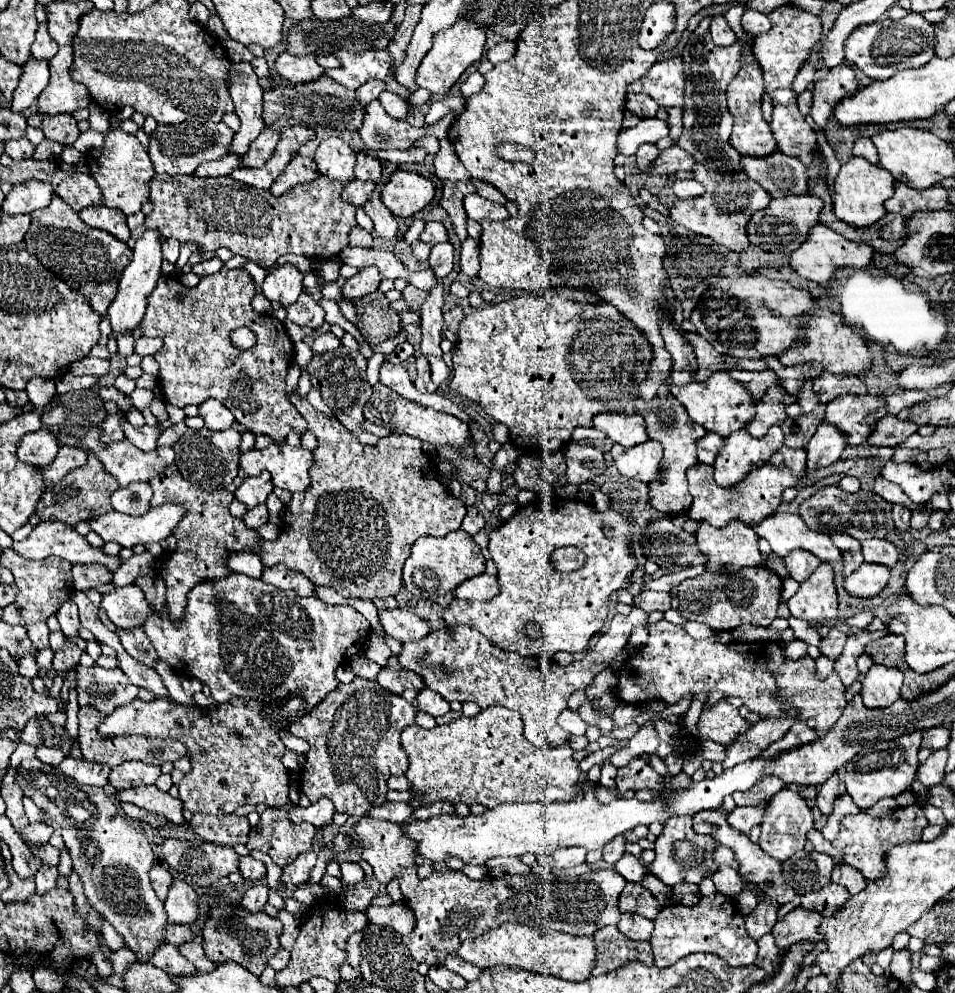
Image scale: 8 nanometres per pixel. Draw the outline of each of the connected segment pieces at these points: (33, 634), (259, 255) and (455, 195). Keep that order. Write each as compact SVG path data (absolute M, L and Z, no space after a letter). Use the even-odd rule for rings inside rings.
M33 624L33 626L25 626L25 628L27 628L27 634L29 634L31 642L39 650L49 646L49 628L47 628L47 624Z
M155 176L151 180L153 212L145 220L145 228L159 230L163 238L177 238L181 244L197 244L201 252L213 252L215 248L229 248L233 254L245 256L261 268L271 268L283 254L301 254L307 258L329 260L337 256L349 242L349 232L357 226L355 210L351 204L341 200L343 184L329 178L317 176L309 184L295 186L287 194L275 198L269 190L245 186L231 176L221 178L197 178L197 176Z
M464 180L465 182L443 182L443 196L441 196L441 206L447 210L451 222L453 222L453 230L457 234L457 238L463 242L467 238L467 230L465 230L465 222L467 222L467 214L463 210L463 198L467 194L477 192L475 186Z

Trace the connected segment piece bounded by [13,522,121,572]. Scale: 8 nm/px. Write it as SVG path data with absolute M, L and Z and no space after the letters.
M39 522L33 528L33 532L29 534L27 540L13 542L13 550L17 554L25 556L25 558L31 558L31 560L43 560L47 556L57 556L57 558L63 558L63 560L67 560L71 564L93 564L93 562L97 562L97 564L107 566L111 572L115 572L121 566L119 556L105 556L101 548L89 546L89 542L83 536L79 536L75 532L75 528L71 528L71 526L63 524L63 522Z

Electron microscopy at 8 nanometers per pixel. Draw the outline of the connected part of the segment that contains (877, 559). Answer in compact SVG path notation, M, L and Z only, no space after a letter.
M871 538L861 542L863 544L863 556L865 562L871 564L883 564L887 568L893 568L895 562L899 560L899 552L895 546L891 546L891 542L887 540L879 540L879 538Z

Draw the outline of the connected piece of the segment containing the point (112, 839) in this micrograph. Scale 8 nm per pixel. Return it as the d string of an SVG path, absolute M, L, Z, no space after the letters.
M37 758L21 760L15 782L21 786L23 794L37 804L37 808L47 812L61 826L63 842L71 852L73 870L85 886L85 896L95 910L119 934L123 934L137 960L147 964L153 950L167 942L167 914L163 902L151 888L149 870L155 866L155 854L143 830L129 824L117 802L109 798L103 788L81 786L73 782L73 778L65 778L57 766L43 764Z

